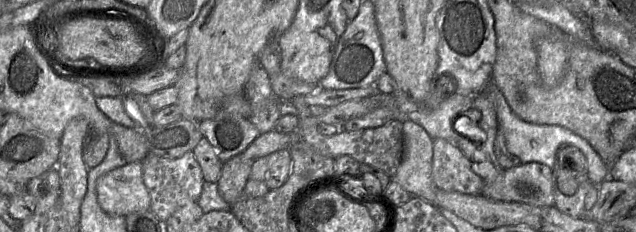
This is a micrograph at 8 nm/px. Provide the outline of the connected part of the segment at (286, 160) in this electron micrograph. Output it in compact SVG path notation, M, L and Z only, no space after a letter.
M282 149L256 159L250 179L265 183L269 190L280 188L287 181L291 170L291 152Z

